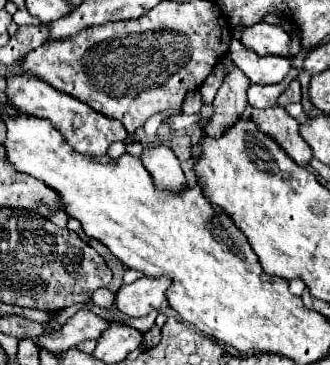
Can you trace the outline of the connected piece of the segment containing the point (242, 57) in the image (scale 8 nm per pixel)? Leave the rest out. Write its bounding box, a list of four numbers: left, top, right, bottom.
[228,37,290,85]

